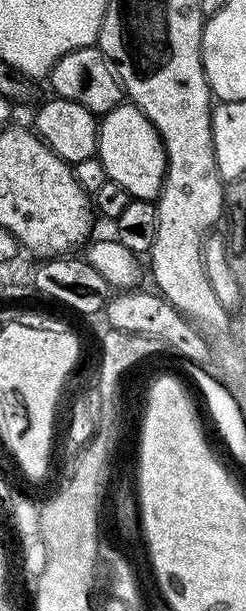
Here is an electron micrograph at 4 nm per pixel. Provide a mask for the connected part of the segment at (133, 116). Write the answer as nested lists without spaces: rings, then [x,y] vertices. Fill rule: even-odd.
[[[122,102],[100,117],[97,155],[100,156],[110,180],[119,182],[119,186],[125,187],[138,200],[156,201],[165,181],[165,147],[153,123],[132,102]]]

